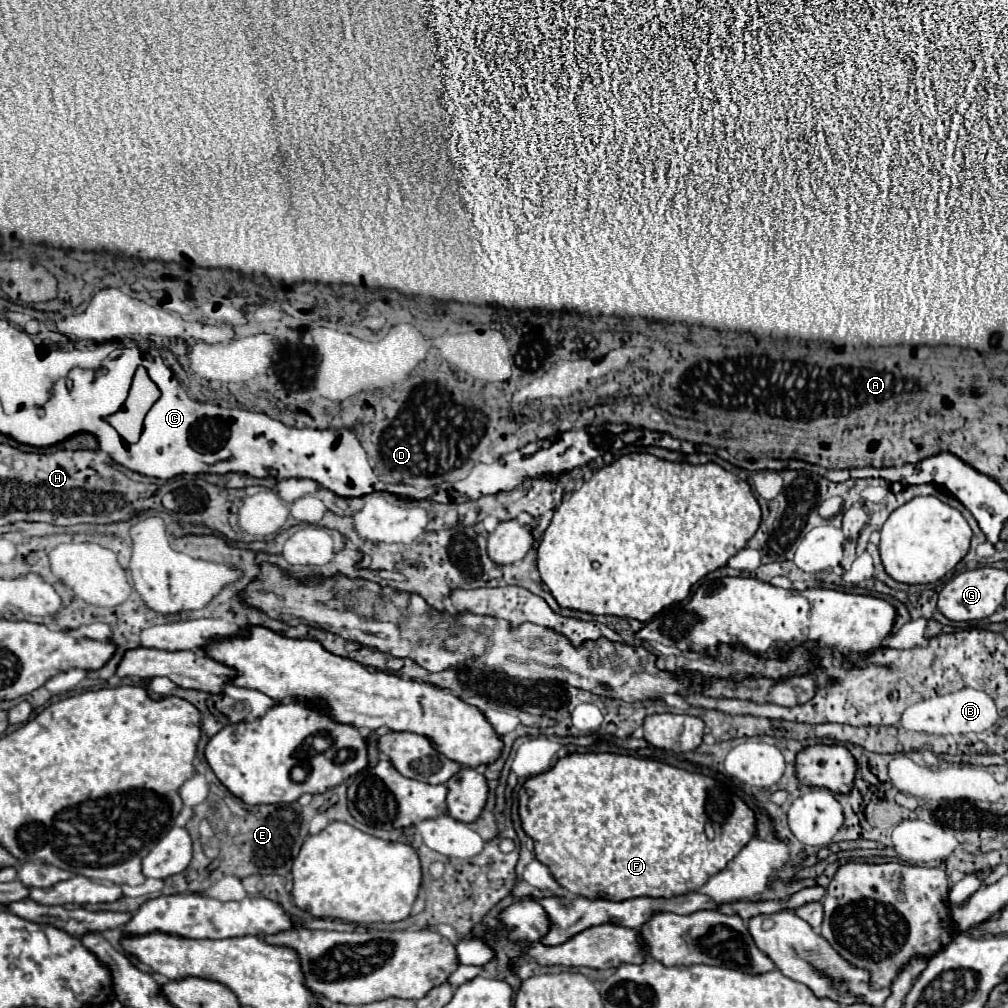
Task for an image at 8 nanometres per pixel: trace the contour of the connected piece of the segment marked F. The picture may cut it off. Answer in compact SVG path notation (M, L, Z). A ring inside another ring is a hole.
M611 752L605 753L572 753L559 758L557 764L539 774L533 776L525 782L525 790L529 794L527 800L521 800L519 806L519 816L521 816L521 826L523 830L533 838L535 842L535 856L539 862L543 862L553 878L567 888L573 894L579 894L583 898L589 900L597 900L597 898L607 898L607 900L629 900L629 898L639 898L639 896L651 896L651 898L671 898L671 896L679 896L679 894L689 894L699 890L713 874L717 874L719 870L723 870L727 866L727 862L755 836L755 816L753 812L749 812L749 808L739 800L739 796L725 792L713 778L703 776L703 774L695 774L695 772L687 772L669 764L663 764L657 760L651 760L647 757L629 756L629 754L616 754ZM705 790L709 790L709 800L707 800L707 820L713 822L715 828L715 838L707 838L703 826L705 826L705 818L701 814L701 802L705 802Z

